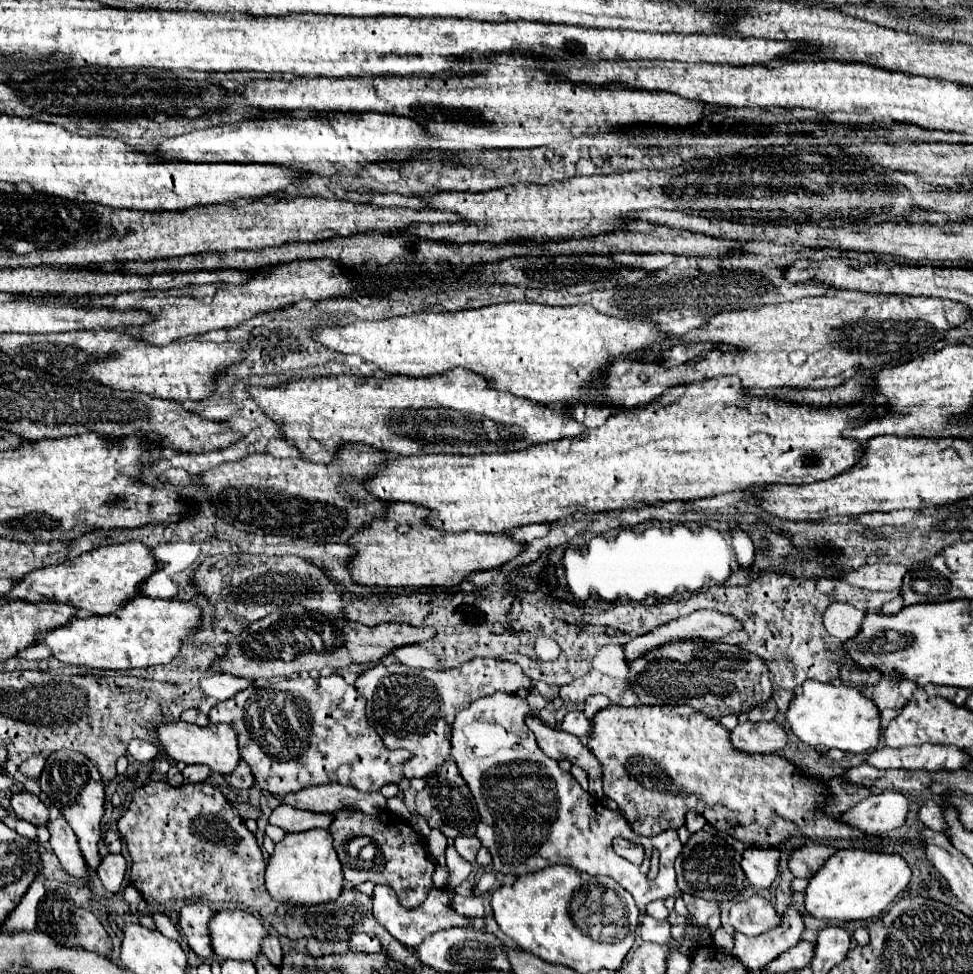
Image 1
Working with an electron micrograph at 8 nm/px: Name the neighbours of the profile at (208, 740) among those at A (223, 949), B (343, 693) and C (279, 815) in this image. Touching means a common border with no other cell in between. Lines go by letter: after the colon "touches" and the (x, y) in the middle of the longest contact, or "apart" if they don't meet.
A: apart
B: touches (236, 737)
C: apart

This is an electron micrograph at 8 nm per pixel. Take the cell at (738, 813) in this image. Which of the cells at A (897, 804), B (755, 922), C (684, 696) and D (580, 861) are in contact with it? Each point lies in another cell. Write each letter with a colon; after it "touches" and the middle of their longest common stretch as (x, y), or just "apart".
A: touches (854, 829)
B: apart
C: touches (683, 704)
D: touches (635, 831)

